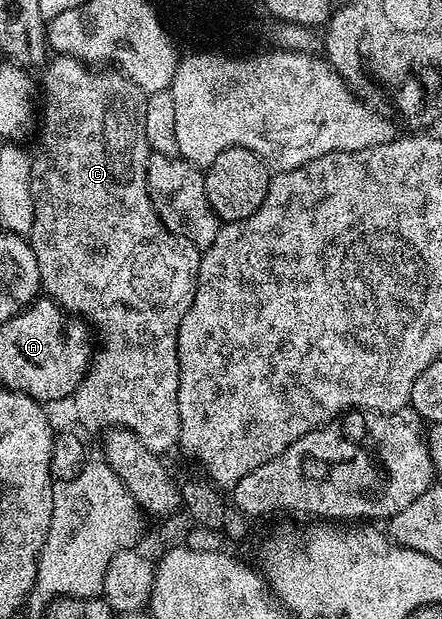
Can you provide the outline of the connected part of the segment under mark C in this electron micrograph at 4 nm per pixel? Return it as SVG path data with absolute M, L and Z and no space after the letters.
M59 54L53 55L51 59L47 61L46 67L43 69L42 75L44 75L44 84L42 80L42 127L40 132L40 149L34 152L32 156L32 169L30 170L30 194L32 195L32 201L34 202L34 222L32 223L32 230L30 233L30 243L34 254L36 255L36 261L38 262L38 274L40 275L40 287L46 293L47 299L55 300L65 312L81 319L85 324L91 326L94 329L95 335L98 337L98 347L95 349L92 357L91 364L88 365L88 372L82 378L82 382L75 390L74 395L71 397L70 404L76 407L76 416L80 419L80 424L84 428L89 428L90 431L99 433L101 430L118 427L128 428L134 434L138 434L138 438L145 446L147 446L152 452L157 454L165 454L171 448L177 447L180 439L180 423L178 422L178 382L180 381L180 358L178 356L178 330L180 329L180 319L186 314L186 310L190 306L192 301L192 295L196 289L196 275L200 269L200 258L202 255L201 249L196 245L191 244L186 238L176 236L172 232L166 230L166 226L158 218L158 214L152 208L152 199L150 198L150 190L148 189L148 183L146 182L146 170L148 169L148 158L150 155L150 149L146 142L146 122L144 121L144 102L146 99L145 93L141 92L136 87L134 81L127 78L119 78L120 80L111 80L106 73L100 72L104 70L97 70L95 67L89 66L82 60L76 60L72 56L61 56Z

